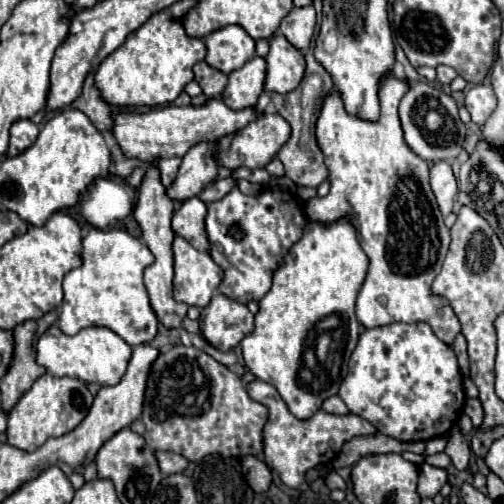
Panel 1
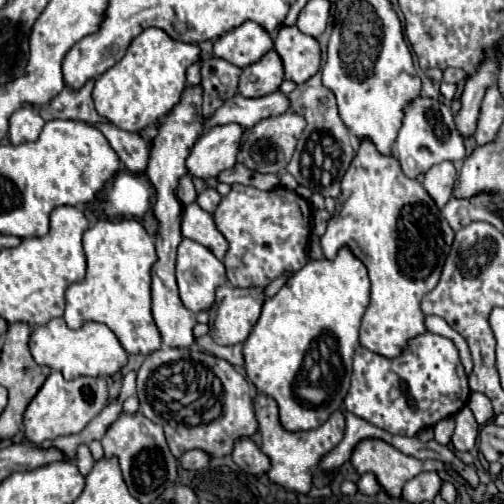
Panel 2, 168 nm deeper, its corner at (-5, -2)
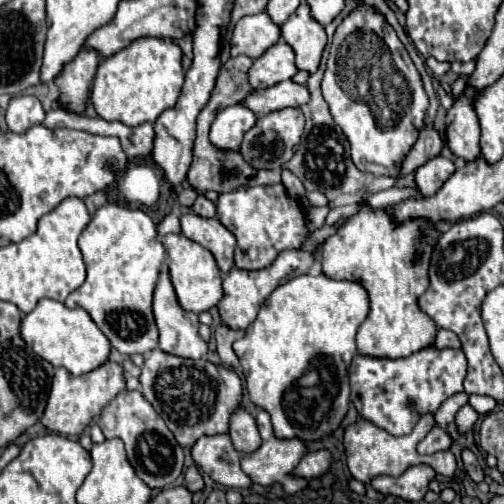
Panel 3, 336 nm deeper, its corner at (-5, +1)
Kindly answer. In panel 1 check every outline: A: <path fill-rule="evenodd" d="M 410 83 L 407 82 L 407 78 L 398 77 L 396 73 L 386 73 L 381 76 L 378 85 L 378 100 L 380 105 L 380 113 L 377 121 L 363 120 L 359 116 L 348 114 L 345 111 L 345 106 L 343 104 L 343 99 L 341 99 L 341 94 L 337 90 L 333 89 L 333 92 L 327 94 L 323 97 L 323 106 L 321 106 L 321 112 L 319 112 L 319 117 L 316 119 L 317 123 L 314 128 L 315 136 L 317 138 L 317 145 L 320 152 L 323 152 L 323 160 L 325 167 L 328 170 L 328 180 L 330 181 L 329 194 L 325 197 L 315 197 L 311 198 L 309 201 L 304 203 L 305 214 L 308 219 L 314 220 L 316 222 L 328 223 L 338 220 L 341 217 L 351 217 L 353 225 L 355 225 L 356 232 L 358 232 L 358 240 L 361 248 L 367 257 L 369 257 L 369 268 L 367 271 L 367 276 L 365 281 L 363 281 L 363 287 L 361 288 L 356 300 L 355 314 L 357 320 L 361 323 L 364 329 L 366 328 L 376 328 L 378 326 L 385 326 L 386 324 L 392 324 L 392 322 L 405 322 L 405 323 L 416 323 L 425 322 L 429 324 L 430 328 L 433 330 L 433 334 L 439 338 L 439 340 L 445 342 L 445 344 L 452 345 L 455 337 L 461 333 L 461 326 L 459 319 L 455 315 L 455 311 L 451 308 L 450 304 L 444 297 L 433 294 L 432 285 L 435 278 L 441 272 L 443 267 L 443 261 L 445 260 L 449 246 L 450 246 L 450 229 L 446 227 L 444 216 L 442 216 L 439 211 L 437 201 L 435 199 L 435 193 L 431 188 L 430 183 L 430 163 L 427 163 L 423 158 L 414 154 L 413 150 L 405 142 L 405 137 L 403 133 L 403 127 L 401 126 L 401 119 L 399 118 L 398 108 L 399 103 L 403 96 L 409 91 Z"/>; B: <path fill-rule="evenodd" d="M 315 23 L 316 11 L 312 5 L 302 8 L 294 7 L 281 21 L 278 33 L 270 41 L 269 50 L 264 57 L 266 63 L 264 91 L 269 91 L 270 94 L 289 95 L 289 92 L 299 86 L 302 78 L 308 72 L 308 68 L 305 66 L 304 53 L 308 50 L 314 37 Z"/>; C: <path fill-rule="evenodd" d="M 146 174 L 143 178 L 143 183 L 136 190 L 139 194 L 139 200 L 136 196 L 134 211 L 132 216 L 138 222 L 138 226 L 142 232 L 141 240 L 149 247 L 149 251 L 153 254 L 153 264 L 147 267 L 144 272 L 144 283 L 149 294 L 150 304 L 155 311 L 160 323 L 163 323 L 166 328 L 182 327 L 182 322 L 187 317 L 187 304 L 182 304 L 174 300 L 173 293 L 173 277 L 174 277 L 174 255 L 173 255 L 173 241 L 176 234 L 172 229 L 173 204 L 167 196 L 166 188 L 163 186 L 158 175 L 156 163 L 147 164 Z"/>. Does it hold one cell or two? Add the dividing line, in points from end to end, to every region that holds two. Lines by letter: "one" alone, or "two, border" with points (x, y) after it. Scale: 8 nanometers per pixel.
A: one
B: two, border (278, 33), (291, 44), (303, 53)
C: one

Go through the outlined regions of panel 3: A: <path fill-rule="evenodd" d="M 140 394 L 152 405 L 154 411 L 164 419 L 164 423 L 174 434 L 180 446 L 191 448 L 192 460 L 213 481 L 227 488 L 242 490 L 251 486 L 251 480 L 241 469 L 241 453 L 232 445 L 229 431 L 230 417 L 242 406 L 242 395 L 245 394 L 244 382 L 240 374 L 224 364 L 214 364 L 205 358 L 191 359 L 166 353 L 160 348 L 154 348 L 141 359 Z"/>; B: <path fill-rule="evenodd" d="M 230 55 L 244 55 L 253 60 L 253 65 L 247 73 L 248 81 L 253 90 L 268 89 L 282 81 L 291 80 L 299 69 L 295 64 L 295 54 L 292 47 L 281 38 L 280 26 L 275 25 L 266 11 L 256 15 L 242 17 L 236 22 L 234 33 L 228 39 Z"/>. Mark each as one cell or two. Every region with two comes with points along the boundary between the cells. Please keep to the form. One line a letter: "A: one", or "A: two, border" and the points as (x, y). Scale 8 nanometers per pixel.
A: two, border (226, 434), (202, 436), (191, 448)
B: two, border (280, 37), (267, 49), (253, 60)

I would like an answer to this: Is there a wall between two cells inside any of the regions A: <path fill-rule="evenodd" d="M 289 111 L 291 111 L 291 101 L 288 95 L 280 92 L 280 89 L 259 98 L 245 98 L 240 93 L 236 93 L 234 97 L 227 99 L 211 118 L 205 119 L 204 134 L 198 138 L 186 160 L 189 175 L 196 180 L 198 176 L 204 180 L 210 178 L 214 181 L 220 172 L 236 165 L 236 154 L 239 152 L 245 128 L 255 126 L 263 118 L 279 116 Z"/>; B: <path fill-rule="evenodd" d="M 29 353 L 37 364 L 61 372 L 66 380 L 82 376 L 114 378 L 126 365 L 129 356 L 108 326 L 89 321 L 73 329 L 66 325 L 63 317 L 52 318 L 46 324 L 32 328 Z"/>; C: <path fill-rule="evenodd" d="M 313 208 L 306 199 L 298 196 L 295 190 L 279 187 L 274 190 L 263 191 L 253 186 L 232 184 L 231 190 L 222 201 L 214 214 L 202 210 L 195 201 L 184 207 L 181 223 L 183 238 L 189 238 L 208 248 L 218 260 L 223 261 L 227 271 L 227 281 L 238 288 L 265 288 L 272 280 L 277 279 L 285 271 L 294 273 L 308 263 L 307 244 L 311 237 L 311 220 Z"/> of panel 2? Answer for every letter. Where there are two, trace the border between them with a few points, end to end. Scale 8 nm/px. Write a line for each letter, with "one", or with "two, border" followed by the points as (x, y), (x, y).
A: two, border (244, 128), (236, 121), (230, 121), (205, 129)
B: one
C: two, border (213, 214), (215, 226), (228, 244), (223, 260)

